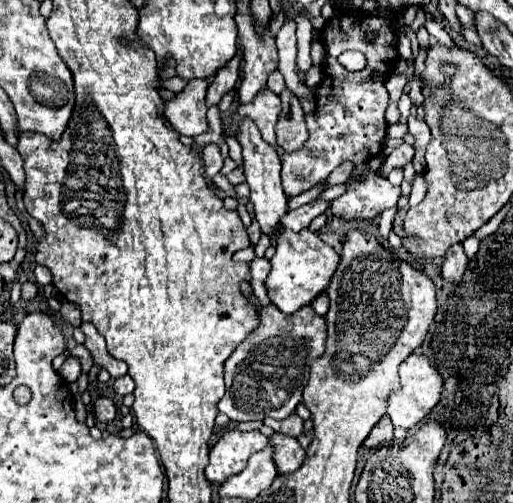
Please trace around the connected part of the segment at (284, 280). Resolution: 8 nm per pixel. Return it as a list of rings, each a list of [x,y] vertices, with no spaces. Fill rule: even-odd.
[[[302,229],[298,233],[284,231],[278,237],[276,255],[270,259],[270,263],[272,263],[272,271],[266,279],[268,297],[282,313],[290,315],[300,307],[310,305],[320,293],[326,291],[332,275],[338,269],[340,255],[334,251],[334,247],[322,241],[318,231],[310,231],[310,229]]]

